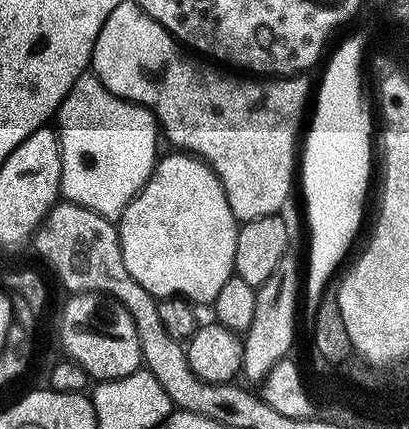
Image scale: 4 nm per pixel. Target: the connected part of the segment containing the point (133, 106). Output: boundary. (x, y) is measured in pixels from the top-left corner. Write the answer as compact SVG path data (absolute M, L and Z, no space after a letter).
M87 71L72 83L58 108L57 121L62 152L61 196L105 217L117 218L149 181L159 160L160 126L153 113L134 101L112 95L93 72Z

